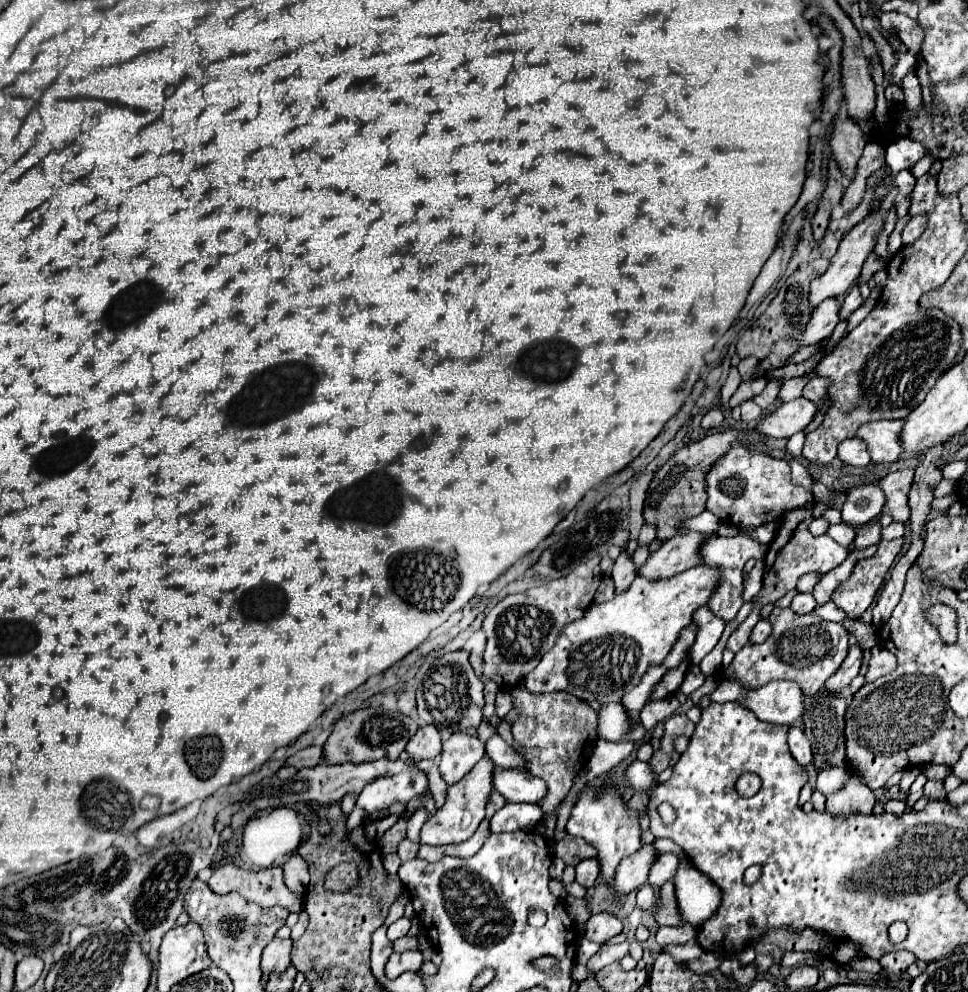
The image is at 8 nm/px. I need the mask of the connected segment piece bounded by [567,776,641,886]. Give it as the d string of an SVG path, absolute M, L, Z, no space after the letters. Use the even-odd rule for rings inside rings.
M611 776L601 778L597 784L587 784L575 804L571 818L567 822L567 832L571 836L581 836L591 842L599 850L601 858L601 876L603 882L609 886L615 874L615 868L625 856L631 856L641 848L641 826L639 826L639 812L629 808L623 802L621 792L611 784Z

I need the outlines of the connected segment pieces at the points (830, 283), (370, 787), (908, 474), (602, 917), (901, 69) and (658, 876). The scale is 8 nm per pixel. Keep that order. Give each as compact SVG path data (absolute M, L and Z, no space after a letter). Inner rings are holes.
M893 190L887 198L883 198L883 200L881 200L881 210L877 210L877 212L875 212L875 214L871 214L871 216L867 216L863 222L859 222L851 232L847 232L847 234L843 236L843 240L841 240L841 244L839 244L839 250L837 250L837 254L835 254L835 256L831 258L831 262L829 262L827 272L825 272L825 274L821 274L817 280L813 280L813 282L811 282L809 302L813 304L813 308L815 308L815 306L819 306L819 304L821 304L823 300L827 300L827 298L837 298L837 296L845 294L845 292L847 292L847 290L857 282L857 278L859 278L859 274L861 274L861 266L863 266L865 258L869 256L869 252L873 252L875 236L877 236L877 232L883 228L883 218L885 218L887 210L893 206L895 196L897 196L897 192Z
M407 768L405 772L379 776L377 780L373 780L373 784L367 784L359 794L357 804L369 814L383 812L393 802L409 802L413 796L423 794L427 786L429 782L425 772Z
M905 468L905 470L897 470L897 472L887 474L877 484L887 496L887 502L885 502L883 510L889 512L899 522L907 522L909 520L907 494L909 494L911 482L913 482L913 468Z
M593 914L585 924L585 938L597 944L605 944L609 938L617 936L623 930L623 924L619 918L611 914Z
M896 52L897 64L892 69L892 83L899 84L903 77L917 67L917 57L910 52Z
M657 854L657 860L653 862L653 868L649 872L649 884L657 890L663 886L663 882L671 880L677 872L677 856L675 854Z

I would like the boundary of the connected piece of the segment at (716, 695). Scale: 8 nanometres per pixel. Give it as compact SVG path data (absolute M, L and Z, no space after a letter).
M723 680L709 698L711 702L735 702L737 696L743 696L745 692L747 688L737 684L737 680Z

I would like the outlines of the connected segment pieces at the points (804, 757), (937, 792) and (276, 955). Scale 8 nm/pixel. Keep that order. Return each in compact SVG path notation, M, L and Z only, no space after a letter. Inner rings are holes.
M795 726L789 728L789 750L791 750L791 756L797 760L797 764L801 766L807 766L813 758L807 736L803 734L801 728L795 728Z
M929 780L929 782L925 784L925 796L929 796L931 800L933 800L933 798L945 798L945 788L943 788L943 784L941 784L939 780Z
M273 938L265 952L263 952L263 960L261 960L261 968L263 972L285 972L291 966L291 940L281 940L281 938Z

